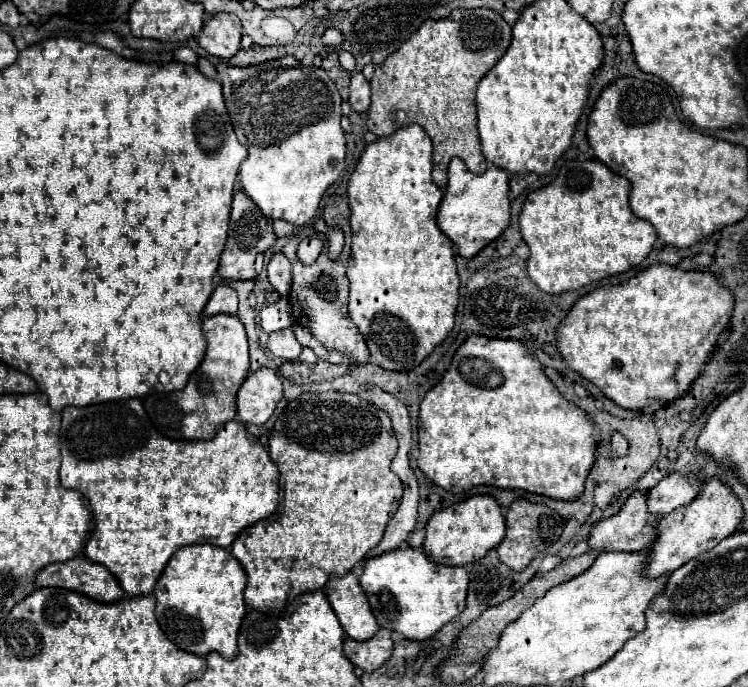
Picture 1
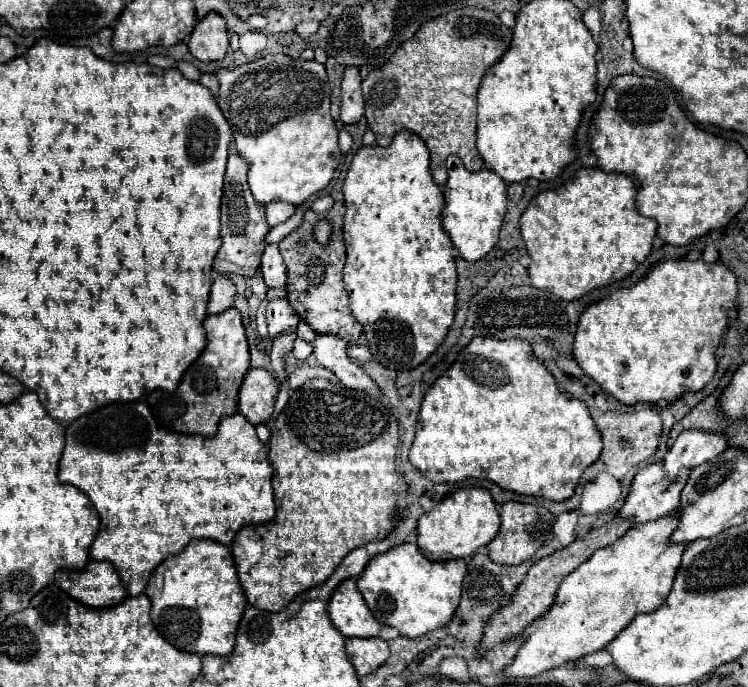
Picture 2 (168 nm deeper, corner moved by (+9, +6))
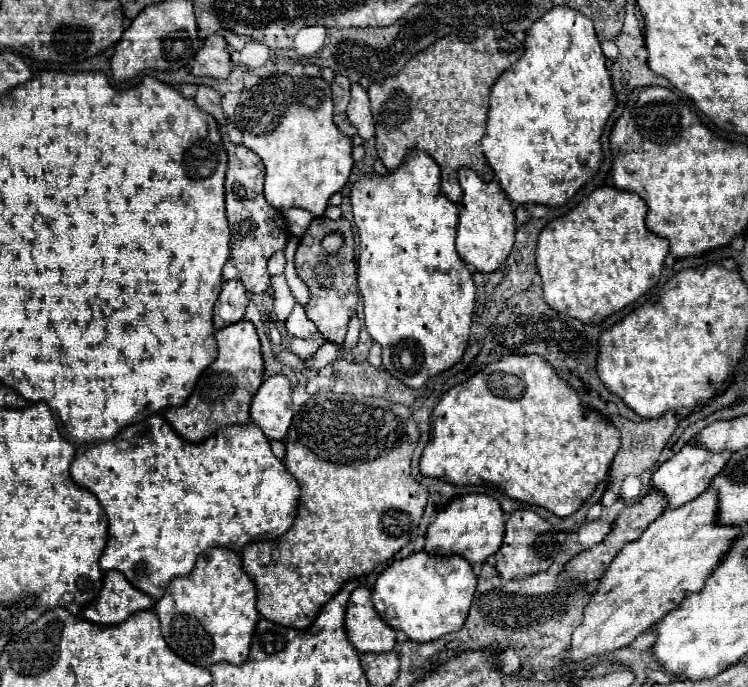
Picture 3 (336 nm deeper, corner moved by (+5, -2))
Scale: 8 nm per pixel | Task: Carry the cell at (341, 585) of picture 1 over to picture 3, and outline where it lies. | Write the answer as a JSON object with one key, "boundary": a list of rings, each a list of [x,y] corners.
{"boundary":[[[358,586],[346,606],[346,636],[358,652],[388,652],[396,646],[396,632],[384,624],[372,606],[370,590]]]}

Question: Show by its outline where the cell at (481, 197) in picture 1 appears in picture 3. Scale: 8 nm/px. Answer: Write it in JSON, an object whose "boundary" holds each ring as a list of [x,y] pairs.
{"boundary":[[[470,168],[458,170],[458,182],[464,192],[462,200],[458,202],[460,218],[458,218],[458,236],[456,236],[456,250],[460,258],[476,272],[494,272],[500,264],[508,258],[514,232],[516,232],[516,218],[514,218],[514,204],[504,196],[504,190],[498,182],[484,182],[478,174]]]}

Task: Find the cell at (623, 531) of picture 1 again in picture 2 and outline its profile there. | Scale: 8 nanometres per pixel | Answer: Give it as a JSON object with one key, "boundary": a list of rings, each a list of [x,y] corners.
{"boundary":[[[654,462],[642,468],[630,486],[630,494],[620,514],[624,518],[632,516],[634,524],[640,524],[658,520],[664,514],[676,510],[680,504],[680,492],[690,472],[690,468],[682,468],[674,480],[668,480],[662,462]]]}

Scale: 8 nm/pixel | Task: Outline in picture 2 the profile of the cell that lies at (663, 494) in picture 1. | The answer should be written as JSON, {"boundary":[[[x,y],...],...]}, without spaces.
{"boundary":[[[688,428],[676,438],[674,446],[662,460],[664,470],[670,478],[676,478],[680,468],[684,466],[694,468],[698,464],[704,464],[706,460],[712,460],[716,454],[724,452],[726,448],[728,448],[726,434],[716,434],[716,432],[700,430],[700,428]]]}

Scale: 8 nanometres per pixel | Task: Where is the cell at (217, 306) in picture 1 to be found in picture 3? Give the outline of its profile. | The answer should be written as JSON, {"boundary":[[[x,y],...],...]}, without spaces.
{"boundary":[[[230,280],[222,284],[222,292],[214,304],[214,326],[224,328],[244,318],[244,310],[248,306],[248,296],[244,286],[238,280]]]}

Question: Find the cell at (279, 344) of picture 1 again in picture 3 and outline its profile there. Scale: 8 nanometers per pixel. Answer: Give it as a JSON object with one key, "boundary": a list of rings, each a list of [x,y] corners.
{"boundary":[[[324,342],[324,344],[318,348],[318,352],[316,352],[314,356],[310,356],[310,358],[304,360],[306,370],[320,370],[320,368],[324,368],[326,364],[334,362],[334,358],[336,358],[336,354],[338,354],[336,350],[338,350],[336,344]]]}

